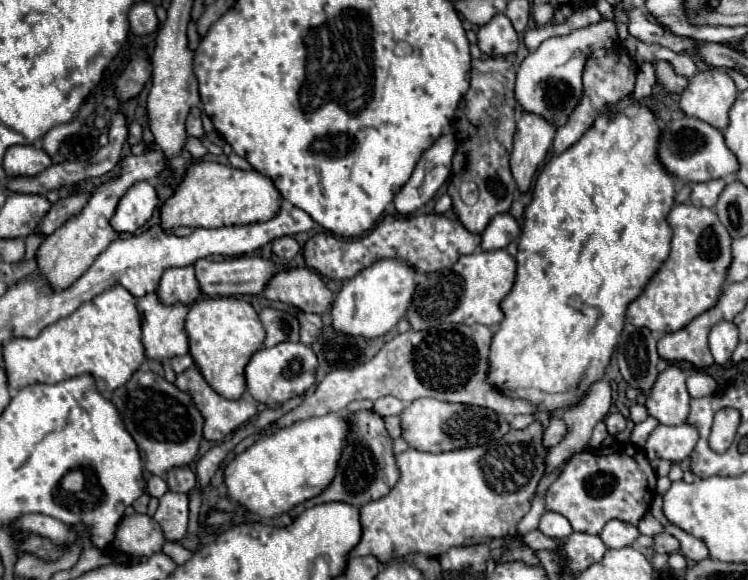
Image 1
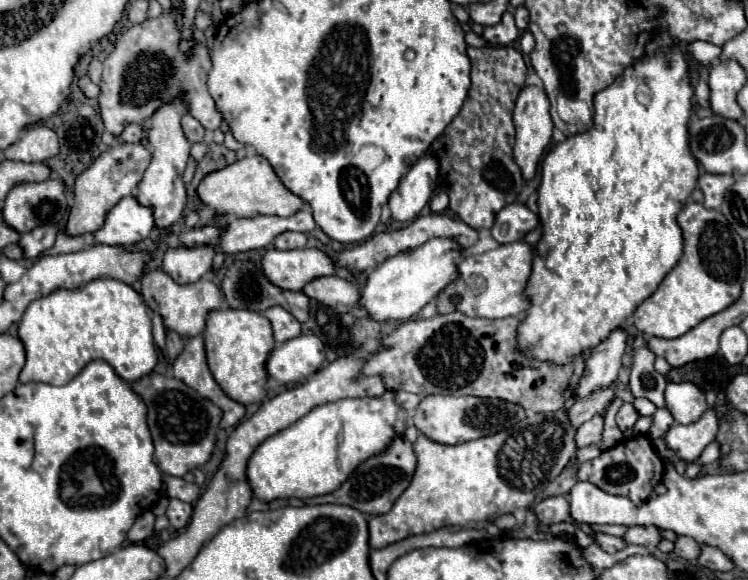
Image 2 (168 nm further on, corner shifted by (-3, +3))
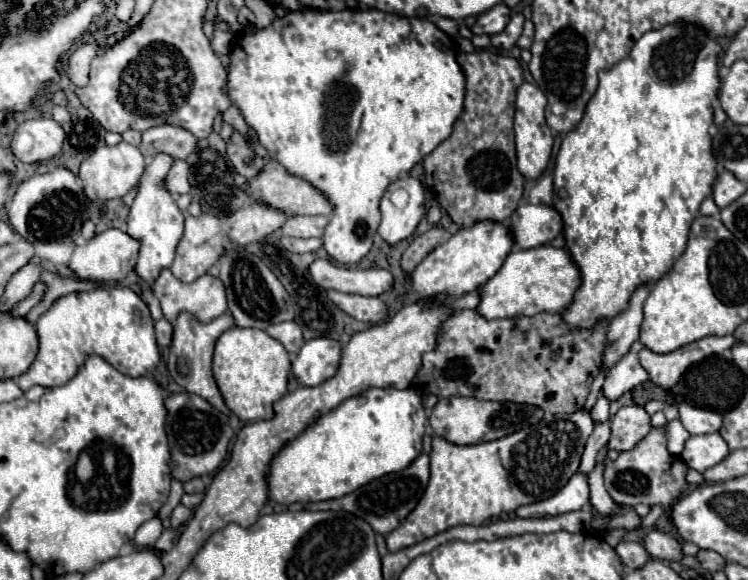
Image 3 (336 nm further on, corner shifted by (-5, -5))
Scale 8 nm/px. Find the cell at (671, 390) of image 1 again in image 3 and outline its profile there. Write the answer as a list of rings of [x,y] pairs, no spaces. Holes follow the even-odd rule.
[[[688,403],[680,405],[680,421],[686,427],[690,435],[702,435],[702,433],[716,433],[722,427],[722,415],[708,411],[708,409],[698,409]]]

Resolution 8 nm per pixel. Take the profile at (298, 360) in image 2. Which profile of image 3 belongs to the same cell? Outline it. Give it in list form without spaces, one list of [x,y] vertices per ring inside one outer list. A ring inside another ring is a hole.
[[[310,339],[292,361],[292,375],[308,387],[330,379],[340,365],[342,345],[334,339]]]

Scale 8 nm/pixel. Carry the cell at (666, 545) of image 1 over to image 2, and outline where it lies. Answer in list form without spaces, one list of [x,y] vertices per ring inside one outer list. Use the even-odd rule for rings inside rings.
[[[680,535],[680,537],[674,541],[674,553],[676,553],[678,557],[684,557],[684,559],[696,559],[698,553],[700,553],[700,547],[698,547],[698,543],[696,543],[692,537]]]

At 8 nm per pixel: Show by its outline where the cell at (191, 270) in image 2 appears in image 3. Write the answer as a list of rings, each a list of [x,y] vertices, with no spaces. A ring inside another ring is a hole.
[[[252,199],[246,203],[246,207],[242,207],[240,211],[234,211],[232,215],[224,217],[224,219],[218,219],[214,215],[206,215],[202,213],[200,217],[192,217],[192,215],[186,215],[184,219],[184,235],[178,243],[178,249],[176,249],[176,259],[172,263],[172,273],[180,279],[180,281],[194,281],[198,279],[200,275],[204,275],[224,253],[224,239],[230,239],[232,243],[236,245],[248,245],[252,241],[262,241],[264,237],[272,235],[274,231],[278,231],[286,219],[290,219],[288,213],[284,211],[278,211],[276,207],[270,207],[258,199]]]

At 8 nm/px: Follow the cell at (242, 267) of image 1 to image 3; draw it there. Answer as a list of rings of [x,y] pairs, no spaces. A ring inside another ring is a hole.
[[[316,259],[310,265],[310,277],[324,289],[336,289],[342,293],[356,293],[366,297],[378,297],[394,287],[394,277],[388,269],[346,269],[326,259]]]

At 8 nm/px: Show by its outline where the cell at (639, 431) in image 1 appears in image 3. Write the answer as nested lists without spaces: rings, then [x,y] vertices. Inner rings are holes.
[[[678,419],[674,421],[668,421],[668,451],[672,455],[680,455],[682,449],[684,449],[684,443],[688,441],[690,433],[682,427],[682,423]]]

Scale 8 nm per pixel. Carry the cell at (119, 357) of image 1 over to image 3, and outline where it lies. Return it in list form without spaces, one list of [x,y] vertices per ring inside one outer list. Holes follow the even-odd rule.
[[[102,287],[102,289],[88,291],[88,293],[70,293],[66,297],[60,297],[38,319],[36,331],[38,331],[38,339],[40,339],[38,355],[36,355],[34,363],[30,365],[30,369],[26,373],[14,377],[16,385],[22,391],[28,391],[34,385],[58,387],[58,385],[68,383],[76,375],[76,371],[80,369],[80,365],[86,361],[86,357],[92,355],[92,353],[106,357],[118,371],[122,371],[124,375],[130,375],[130,377],[140,377],[140,375],[152,373],[156,369],[158,361],[160,361],[160,351],[158,351],[156,337],[154,337],[154,321],[150,317],[148,305],[132,289]]]

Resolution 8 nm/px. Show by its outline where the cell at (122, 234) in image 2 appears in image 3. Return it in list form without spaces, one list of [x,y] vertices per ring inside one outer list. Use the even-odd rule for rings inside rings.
[[[108,229],[100,235],[96,235],[94,239],[90,239],[88,243],[76,245],[68,267],[74,273],[74,277],[78,277],[80,281],[92,281],[92,283],[120,281],[134,269],[136,259],[138,259],[138,247],[140,247],[140,243],[136,239],[132,239],[128,233],[124,233],[120,229]]]

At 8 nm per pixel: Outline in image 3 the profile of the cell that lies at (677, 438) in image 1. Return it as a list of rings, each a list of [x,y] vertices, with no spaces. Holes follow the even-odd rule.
[[[710,433],[710,435],[694,435],[686,441],[686,447],[682,451],[682,461],[700,473],[706,469],[718,465],[726,455],[730,453],[728,443],[722,439],[720,433]]]

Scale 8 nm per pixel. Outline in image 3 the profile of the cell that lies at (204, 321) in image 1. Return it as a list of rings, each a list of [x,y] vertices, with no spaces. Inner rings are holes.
[[[232,327],[222,333],[214,349],[214,379],[228,409],[244,423],[266,421],[274,417],[272,405],[288,391],[290,377],[288,351],[260,329]]]

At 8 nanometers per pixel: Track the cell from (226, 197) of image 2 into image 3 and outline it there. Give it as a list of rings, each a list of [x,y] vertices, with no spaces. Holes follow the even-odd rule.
[[[268,161],[248,187],[262,191],[262,203],[292,215],[330,215],[334,211],[322,191],[306,179],[290,175],[278,161]]]

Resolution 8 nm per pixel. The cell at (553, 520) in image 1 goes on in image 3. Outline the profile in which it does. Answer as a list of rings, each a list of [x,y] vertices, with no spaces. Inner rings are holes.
[[[576,471],[562,491],[558,491],[550,499],[518,507],[516,515],[518,517],[552,517],[552,515],[560,515],[560,513],[578,511],[588,501],[590,501],[588,475],[582,471]]]

